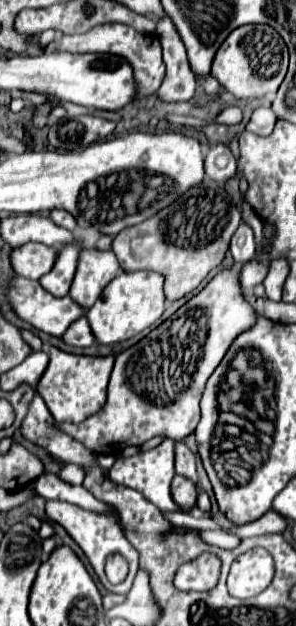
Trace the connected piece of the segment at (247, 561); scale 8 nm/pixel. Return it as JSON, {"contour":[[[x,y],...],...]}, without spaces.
{"contour":[[[253,548],[233,562],[227,588],[235,598],[253,598],[269,586],[273,572],[271,554],[265,548]]]}

